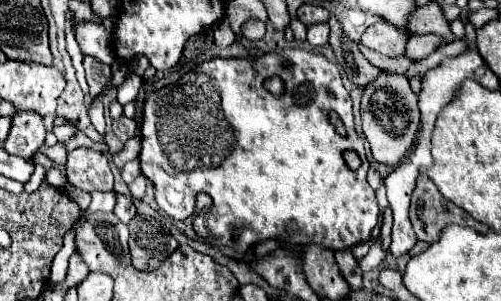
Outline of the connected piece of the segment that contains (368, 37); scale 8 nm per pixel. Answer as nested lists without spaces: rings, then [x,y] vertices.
[[[381,20],[365,30],[359,44],[363,48],[369,48],[369,50],[385,54],[385,56],[403,56],[407,38],[401,36],[391,24]]]

